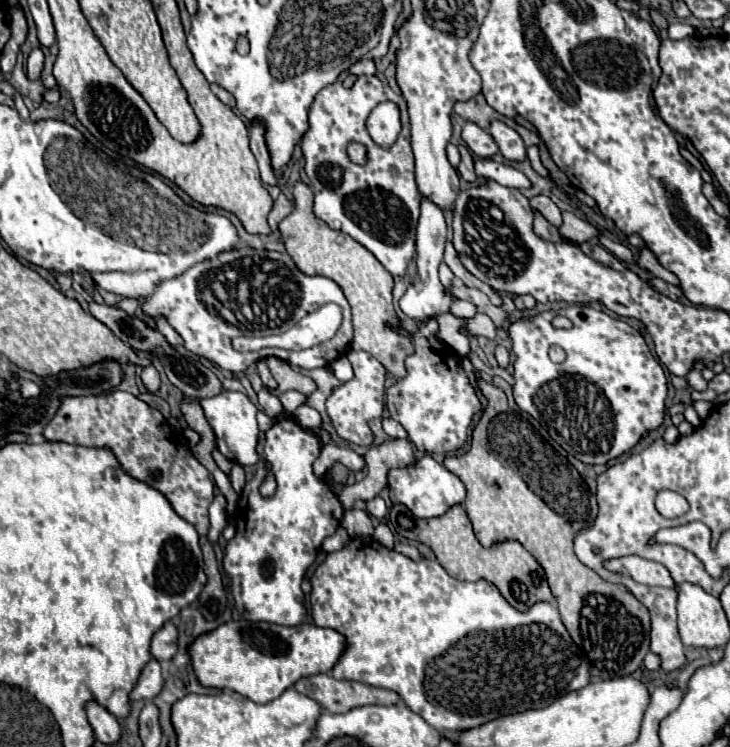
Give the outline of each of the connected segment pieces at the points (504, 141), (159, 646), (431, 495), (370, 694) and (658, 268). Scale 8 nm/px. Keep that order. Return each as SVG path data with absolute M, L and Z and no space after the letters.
M492 121L490 123L490 135L494 137L494 141L500 147L500 153L510 159L510 161L522 161L526 157L526 145L520 139L520 135L506 127L502 121Z
M166 623L154 637L150 645L150 653L156 661L168 661L176 653L176 637L178 629L172 623Z
M430 455L418 459L416 465L408 465L402 469L388 471L388 489L392 503L400 503L412 511L412 515L420 519L432 519L444 515L450 507L460 505L466 499L464 483L450 473L442 463L434 461Z
M312 675L300 679L294 689L330 713L346 713L362 705L396 705L402 703L402 697L390 689L370 687L358 681L338 681L332 675Z
M642 249L642 251L640 251L640 257L638 257L636 265L638 265L640 269L648 271L648 273L654 275L654 277L660 277L660 279L664 279L664 281L668 281L668 283L672 283L672 285L678 285L676 275L672 275L670 271L666 271L666 269L656 261L656 257L654 257L654 253L652 253L650 249Z

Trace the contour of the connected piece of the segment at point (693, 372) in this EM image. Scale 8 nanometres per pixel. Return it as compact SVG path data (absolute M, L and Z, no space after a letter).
M696 361L694 367L692 367L692 369L688 371L688 375L686 375L688 385L690 385L692 389L696 389L696 391L706 391L706 387L708 387L706 379L702 377L702 369L704 369L704 365L706 365L706 361Z

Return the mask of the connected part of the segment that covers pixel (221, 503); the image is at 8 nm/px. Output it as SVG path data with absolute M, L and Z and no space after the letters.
M218 493L214 503L210 505L210 523L212 523L212 527L210 527L208 539L212 543L216 543L218 537L222 535L224 527L228 525L228 519L226 519L226 497L222 493Z

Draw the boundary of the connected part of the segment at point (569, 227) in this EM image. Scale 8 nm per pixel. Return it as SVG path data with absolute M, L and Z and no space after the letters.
M562 213L564 215L564 223L560 227L560 235L570 241L570 243L584 243L588 241L590 237L596 237L598 235L598 229L588 223L588 221L582 221L580 217L576 217L574 213Z

